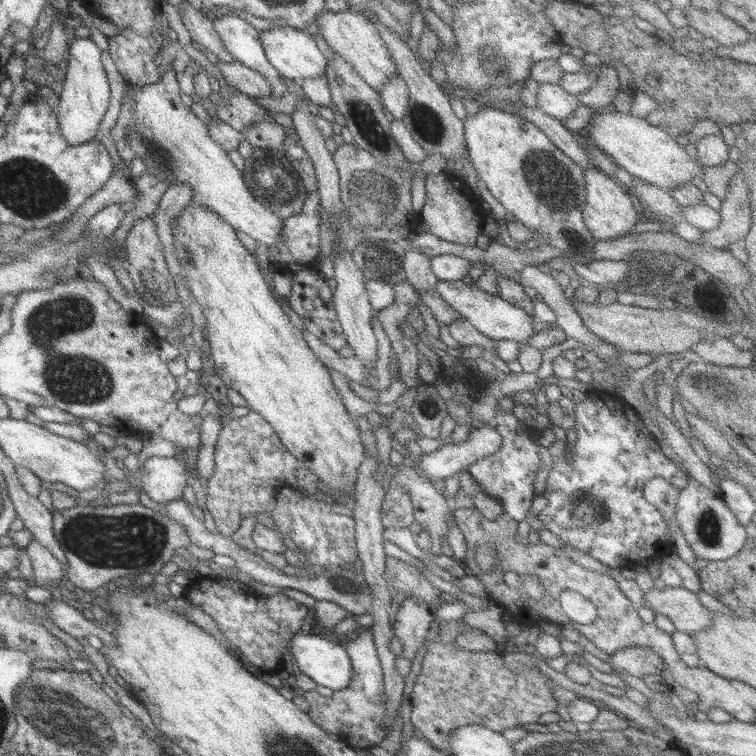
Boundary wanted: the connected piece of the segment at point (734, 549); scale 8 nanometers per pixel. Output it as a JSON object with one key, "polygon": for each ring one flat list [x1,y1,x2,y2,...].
{"polygon":[[691,479,679,491,674,521,687,546,699,560,720,561,731,558,744,547,748,539,744,526,727,509,720,496,709,492,702,484]]}

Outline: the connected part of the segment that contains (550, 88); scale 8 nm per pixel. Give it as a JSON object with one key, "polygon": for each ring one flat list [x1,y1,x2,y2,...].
{"polygon":[[557,83,540,84,535,93,535,102,539,111,563,123,575,111,578,102,575,96,567,94,557,85]]}

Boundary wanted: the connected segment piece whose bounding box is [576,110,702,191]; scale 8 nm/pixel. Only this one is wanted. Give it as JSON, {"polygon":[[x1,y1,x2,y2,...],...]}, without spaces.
{"polygon":[[613,112,591,115,588,125,576,133,601,149,613,162,626,170,633,178,647,184,669,191,680,184,691,182,694,176,702,174,702,164,691,159,684,147,677,143,663,129,645,122,644,118,634,117,627,113]]}

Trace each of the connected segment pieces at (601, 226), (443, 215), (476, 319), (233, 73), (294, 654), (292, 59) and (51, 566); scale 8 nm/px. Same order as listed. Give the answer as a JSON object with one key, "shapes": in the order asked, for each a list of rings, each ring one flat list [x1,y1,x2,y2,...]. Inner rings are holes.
{"shapes":[[[595,168,583,170,584,174,584,201,580,211,585,228,596,240,613,240,631,234,633,226,645,217,635,200,629,195,614,178,605,176]],[[426,173,424,177,425,201,419,212,418,220,427,227,427,233,439,240,475,246,477,236,482,233,486,211,481,207,481,199,458,178,441,173]],[[438,281,435,292,455,311,462,316,479,334,491,340,510,340,525,344,528,338,535,333,533,331,534,320,521,308,509,304,497,294,481,291,473,282,471,284,463,281]],[[215,61,215,65,219,68,225,83,228,86,233,86,236,92,250,99,267,98,267,95,271,93,271,88,265,82,265,78,262,78,259,76,260,74,243,66,238,61,229,64]],[[300,630,294,633,290,642,286,655,293,662,293,666,297,667,298,672,308,676,318,689,325,688,334,692,348,687,352,677,352,668,341,643,325,636,303,633]],[[287,26,275,27,259,32,259,38,268,63,281,77,299,83,324,76,326,60,317,49,313,37,305,32]],[[30,540,24,550,29,557,33,581,38,581,42,583,42,587,47,588,51,582,61,583,62,568,49,549,41,546,35,540]]]}

